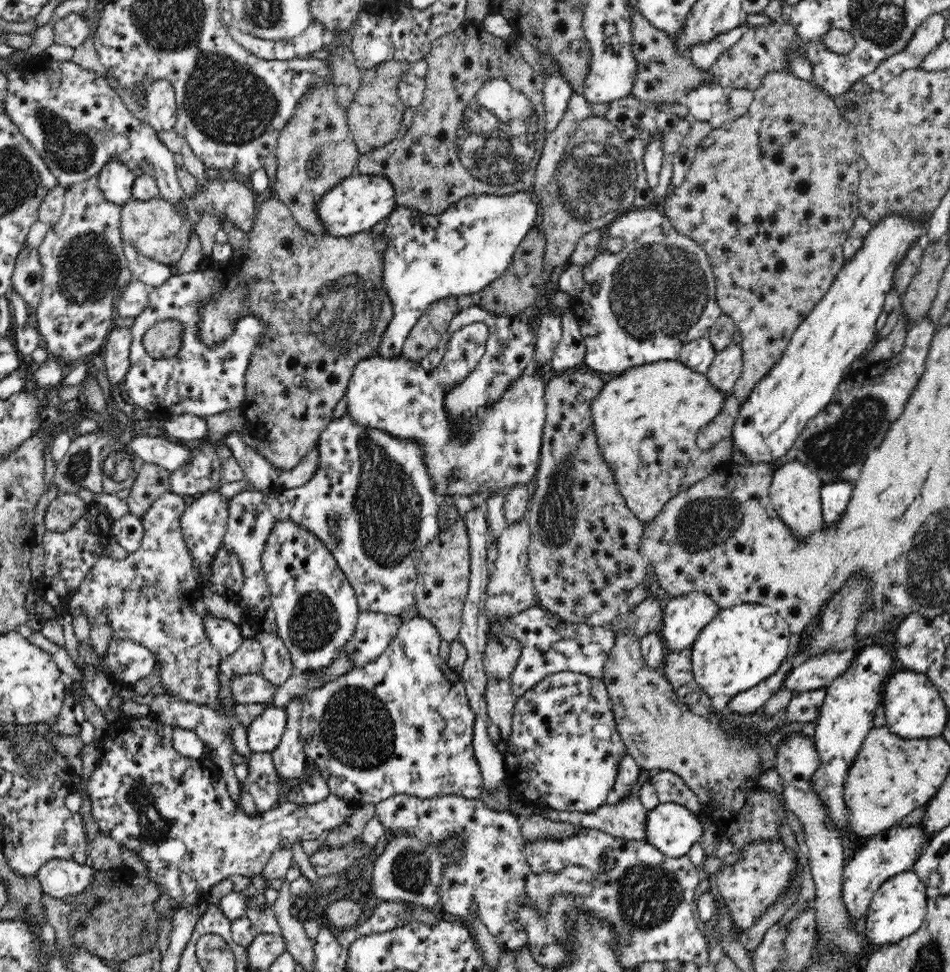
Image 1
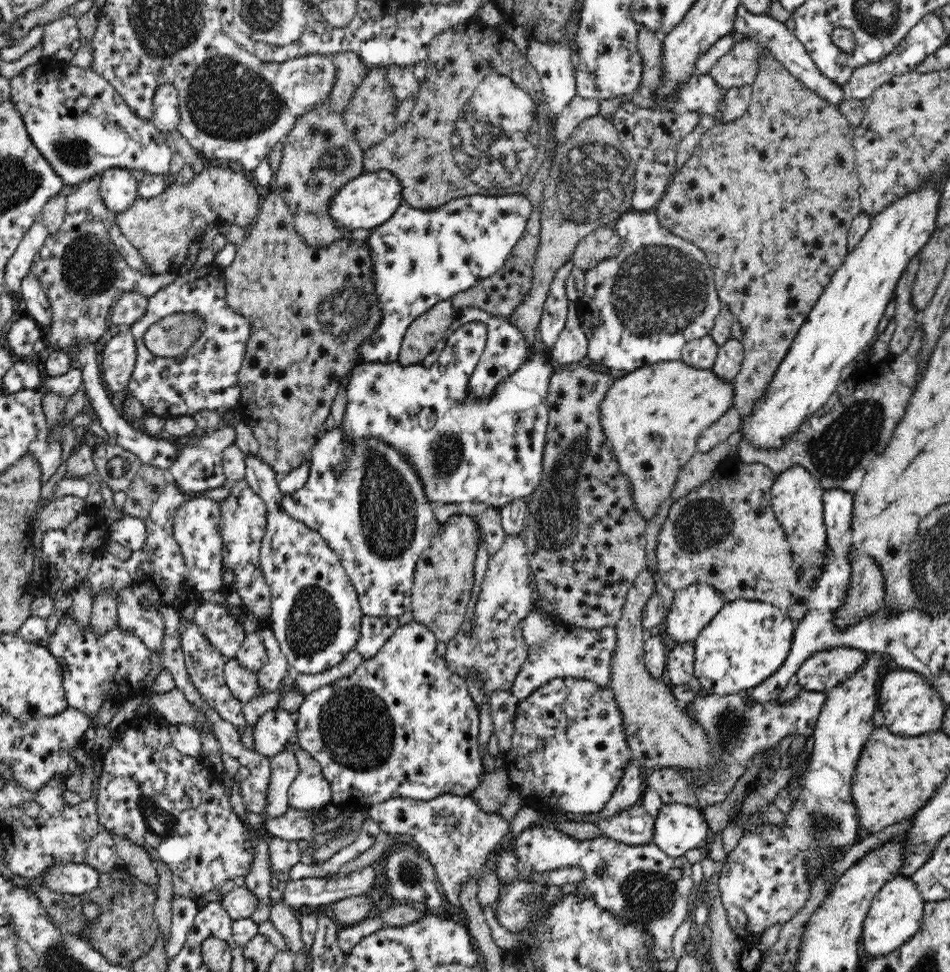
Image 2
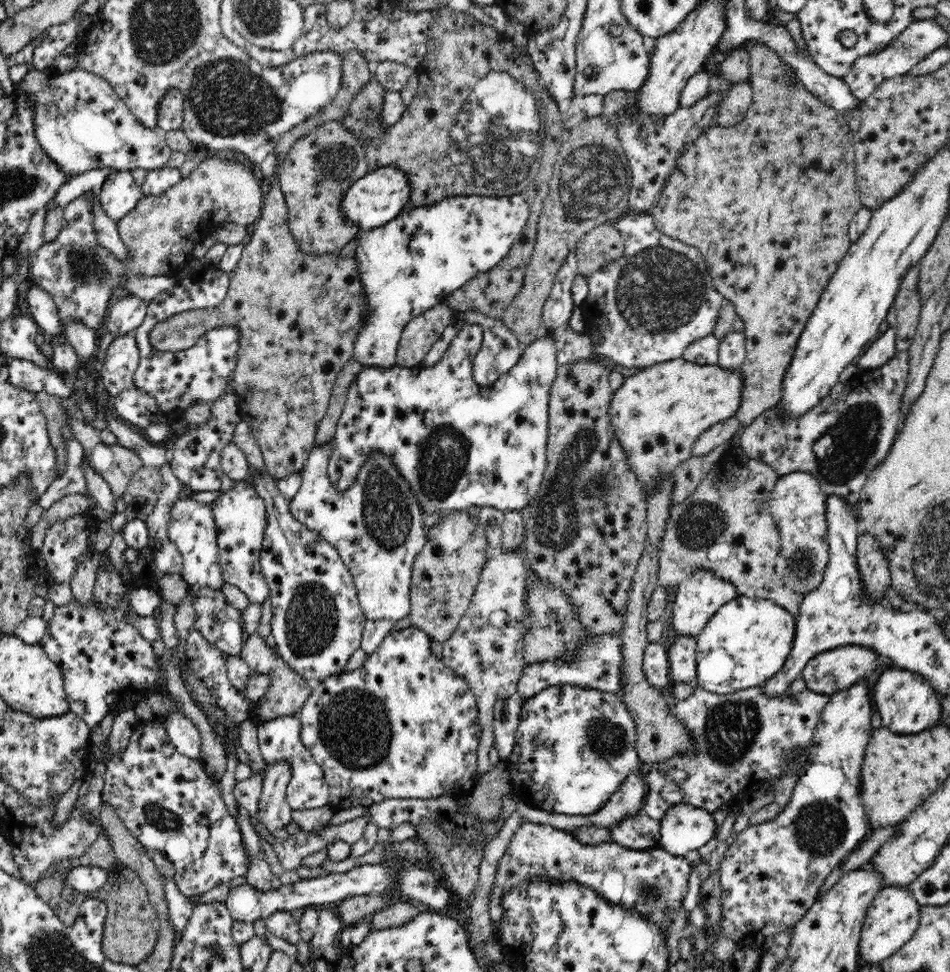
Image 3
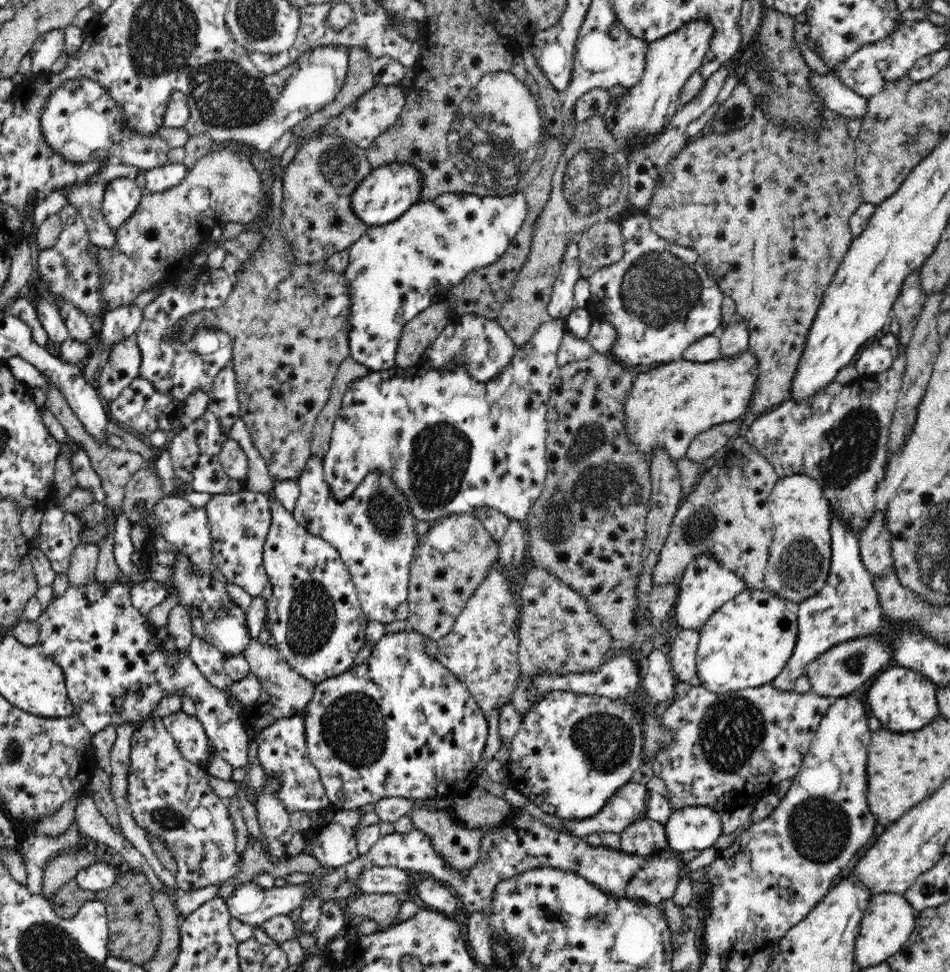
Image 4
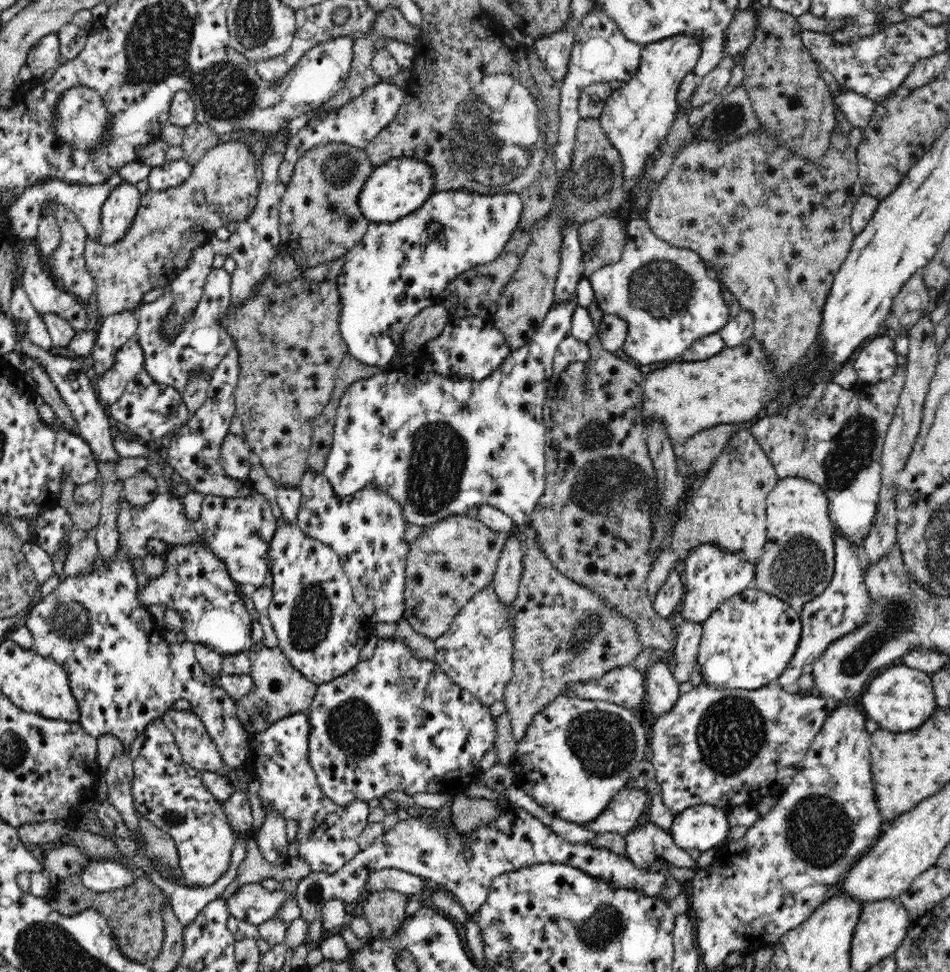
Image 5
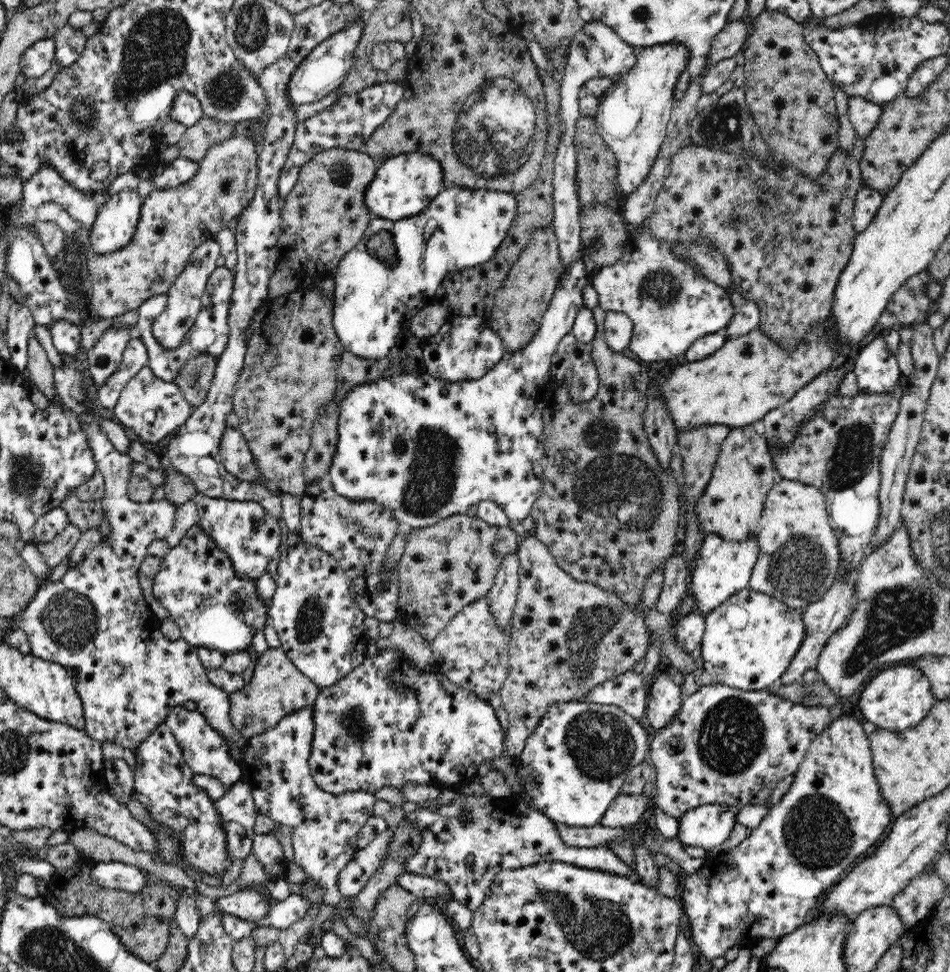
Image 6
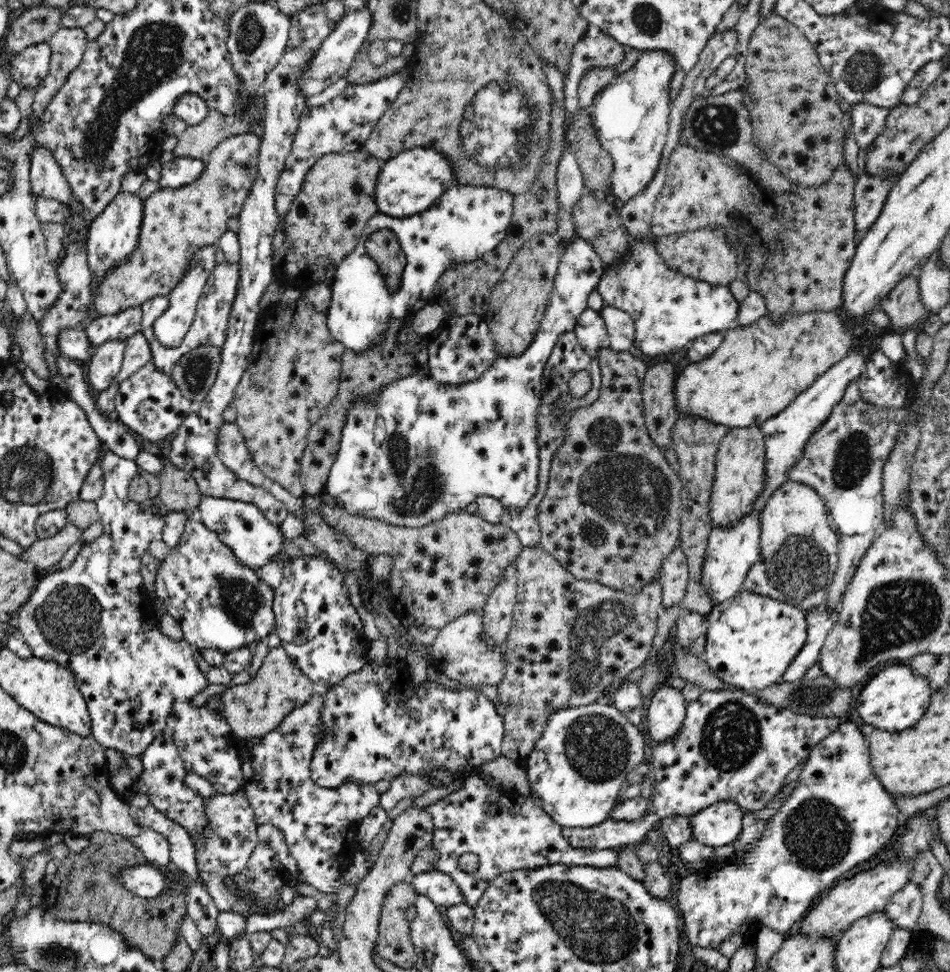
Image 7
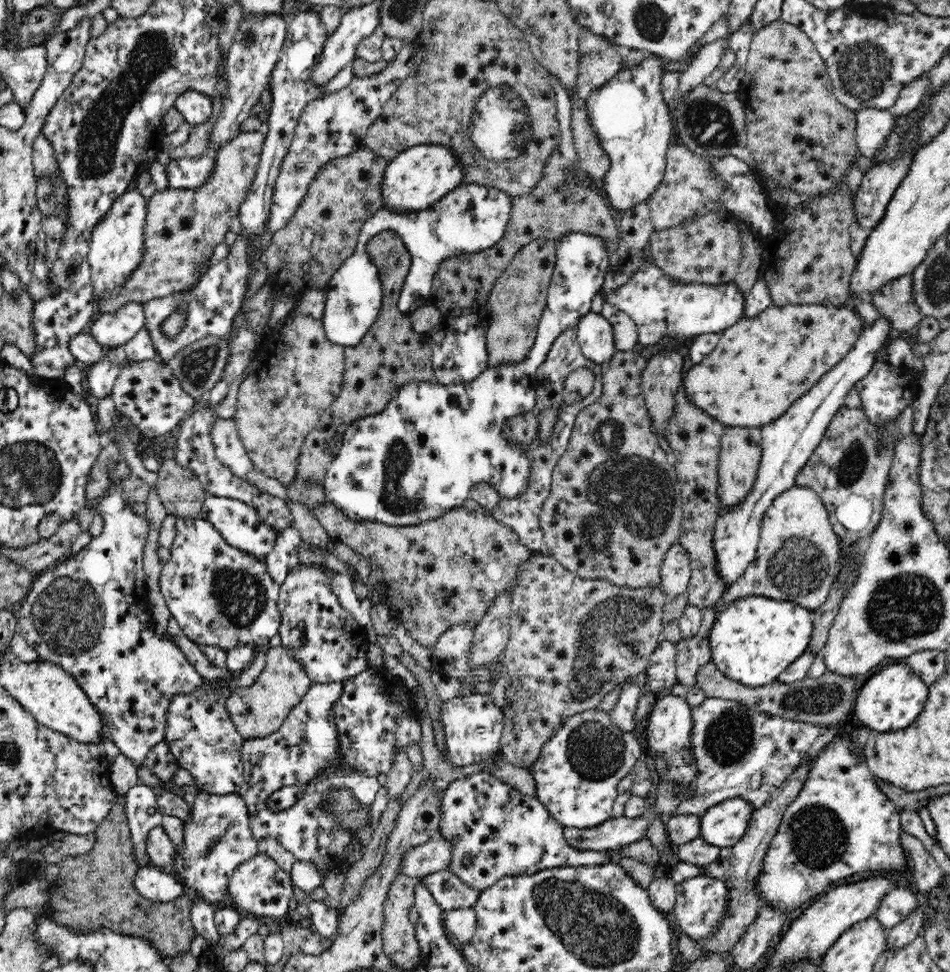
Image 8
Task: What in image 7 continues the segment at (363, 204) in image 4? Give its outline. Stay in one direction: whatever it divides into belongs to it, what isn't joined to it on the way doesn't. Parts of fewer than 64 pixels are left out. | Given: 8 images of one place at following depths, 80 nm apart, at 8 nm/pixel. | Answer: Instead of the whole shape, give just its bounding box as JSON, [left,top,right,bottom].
[376,148,452,219]

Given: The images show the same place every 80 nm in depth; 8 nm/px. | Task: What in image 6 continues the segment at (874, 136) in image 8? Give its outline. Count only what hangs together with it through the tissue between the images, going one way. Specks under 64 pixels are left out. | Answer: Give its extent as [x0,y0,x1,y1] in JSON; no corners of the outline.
[848,96,880,139]

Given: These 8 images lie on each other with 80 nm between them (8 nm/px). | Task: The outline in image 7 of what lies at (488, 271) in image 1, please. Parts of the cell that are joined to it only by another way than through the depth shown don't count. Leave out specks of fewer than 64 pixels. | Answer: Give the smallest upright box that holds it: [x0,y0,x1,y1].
[327,186,514,352]

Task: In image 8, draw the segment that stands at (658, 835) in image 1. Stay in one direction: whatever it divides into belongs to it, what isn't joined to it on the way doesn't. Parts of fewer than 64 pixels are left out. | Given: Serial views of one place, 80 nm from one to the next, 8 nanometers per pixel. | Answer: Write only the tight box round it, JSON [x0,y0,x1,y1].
[700,798,752,848]

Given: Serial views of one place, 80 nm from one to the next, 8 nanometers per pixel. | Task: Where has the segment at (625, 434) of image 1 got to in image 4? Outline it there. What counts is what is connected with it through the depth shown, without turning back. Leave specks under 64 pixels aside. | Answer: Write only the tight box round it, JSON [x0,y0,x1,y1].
[624,351,756,466]

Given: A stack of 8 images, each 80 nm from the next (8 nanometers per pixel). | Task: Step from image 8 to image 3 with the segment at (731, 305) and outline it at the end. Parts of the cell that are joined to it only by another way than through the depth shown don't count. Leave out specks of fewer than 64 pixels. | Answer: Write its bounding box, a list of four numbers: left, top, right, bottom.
[581,211,724,369]

